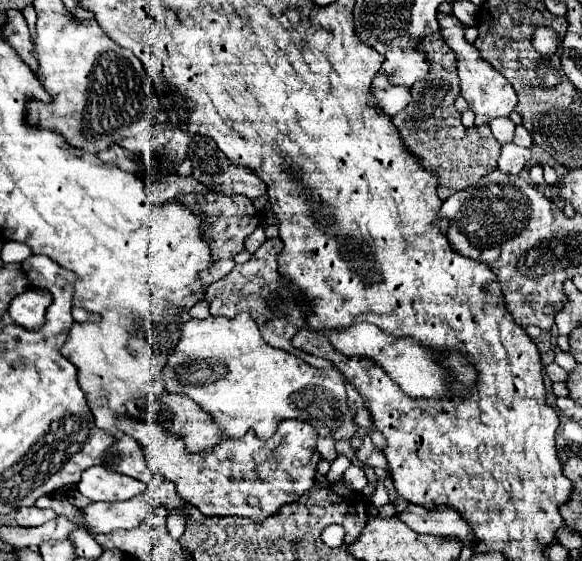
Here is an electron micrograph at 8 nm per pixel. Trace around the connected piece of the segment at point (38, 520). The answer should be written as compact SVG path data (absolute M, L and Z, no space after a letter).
M19 508L17 512L17 524L19 526L39 526L39 524L45 524L47 520L55 518L57 514L53 510L41 510L41 508Z

